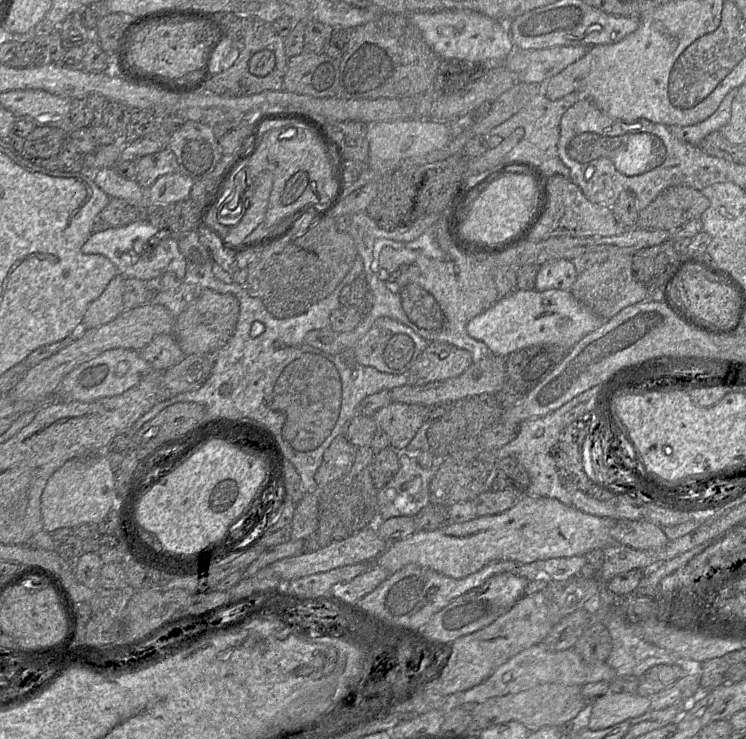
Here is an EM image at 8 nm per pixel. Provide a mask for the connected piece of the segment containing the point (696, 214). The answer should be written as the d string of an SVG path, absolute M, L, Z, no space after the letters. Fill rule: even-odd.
M683 185L671 186L639 212L636 227L674 231L690 220L700 218L709 206L710 200L702 191Z

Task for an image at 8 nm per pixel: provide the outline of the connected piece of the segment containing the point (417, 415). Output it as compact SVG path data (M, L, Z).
M390 402L379 409L373 415L373 419L377 428L388 435L390 447L398 452L403 452L407 451L410 441L428 420L428 407Z

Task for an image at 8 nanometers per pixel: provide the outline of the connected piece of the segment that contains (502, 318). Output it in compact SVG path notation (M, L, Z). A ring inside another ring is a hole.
M520 290L499 300L471 319L468 334L483 342L491 354L506 358L514 352L539 343L552 343L571 349L582 338L600 328L605 320L581 304L570 290Z

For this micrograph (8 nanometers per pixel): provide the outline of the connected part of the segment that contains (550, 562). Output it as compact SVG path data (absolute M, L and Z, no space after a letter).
M584 556L552 558L518 565L516 574L528 582L548 579L551 583L565 583L578 576L586 563Z

